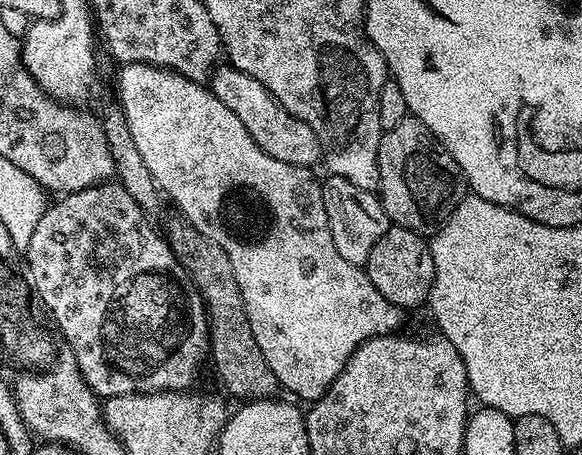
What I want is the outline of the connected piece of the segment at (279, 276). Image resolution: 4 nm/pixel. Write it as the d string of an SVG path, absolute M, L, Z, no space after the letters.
M129 63L123 68L123 71L124 80L122 80L120 83L120 100L118 100L118 106L125 113L125 119L130 129L130 136L134 137L135 148L138 149L139 156L142 157L145 167L149 169L150 175L153 177L153 181L168 199L169 197L172 198L173 205L177 207L173 208L179 212L187 223L192 225L194 229L196 229L198 233L202 235L202 237L206 237L213 245L220 247L222 249L222 253L226 253L226 257L230 257L230 265L234 269L234 277L238 281L238 289L242 293L242 301L244 302L244 308L246 309L246 317L250 321L250 329L254 333L254 341L258 345L258 349L262 353L262 357L264 360L266 360L266 362L268 362L269 369L271 369L274 373L277 384L279 384L283 390L285 387L286 390L293 391L293 393L297 395L297 397L295 396L297 400L308 399L307 401L315 401L317 399L321 399L321 397L326 393L326 389L331 383L333 383L333 381L336 380L340 370L348 364L348 359L353 355L354 352L358 350L361 343L366 342L368 339L374 339L379 335L391 335L397 330L397 328L399 328L396 326L398 326L400 323L400 315L402 315L401 308L395 307L395 305L393 305L390 301L386 301L386 297L382 297L382 293L378 293L378 289L374 289L374 285L370 281L367 270L365 270L363 266L346 261L342 257L342 253L338 253L338 249L334 249L334 237L330 233L330 225L328 224L326 209L324 208L324 202L322 201L322 193L320 192L321 184L319 182L315 183L315 181L312 180L313 172L311 170L303 167L295 167L286 161L278 161L274 157L270 157L261 149L260 146L258 146L255 141L252 140L250 133L246 127L242 125L242 121L238 121L238 117L234 117L234 113L230 113L230 109L226 109L226 105L222 101L221 96L218 97L216 95L211 95L210 92L205 90L205 86L193 82L192 79L187 79L185 75L178 75L175 71L165 71L161 67L151 67L148 63Z

